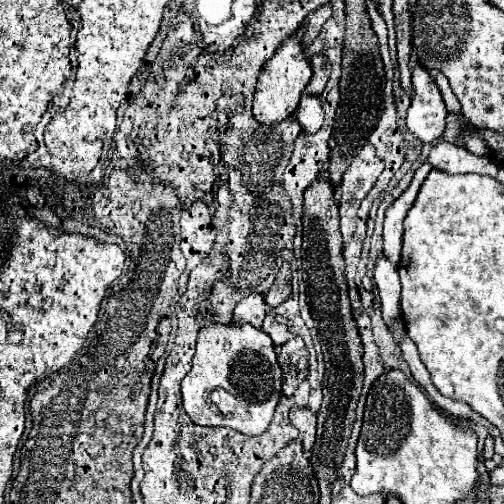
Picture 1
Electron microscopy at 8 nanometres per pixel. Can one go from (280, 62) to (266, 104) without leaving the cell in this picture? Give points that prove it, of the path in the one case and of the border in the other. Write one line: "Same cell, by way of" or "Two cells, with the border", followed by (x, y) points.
Same cell, by way of (273, 83)

